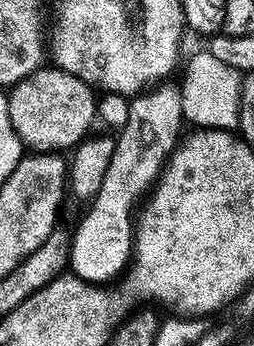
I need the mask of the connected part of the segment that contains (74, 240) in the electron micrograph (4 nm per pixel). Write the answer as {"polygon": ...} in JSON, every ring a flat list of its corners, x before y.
{"polygon":[[165,83,152,91,146,91,139,96,130,98,127,109,127,122,123,125,123,130,114,138,115,150,112,161,101,182,100,190,89,204,86,206,87,214,79,221,79,226,69,237,69,269,76,277,86,281,88,277,103,277,107,281,107,273,120,276,128,268,123,257,127,255,127,209,131,209,131,204,139,193,147,188,147,183,154,177,156,169,164,169,171,159,171,154,175,152,180,144,181,136,179,132,185,128,185,120,182,113,182,95,180,90]]}

